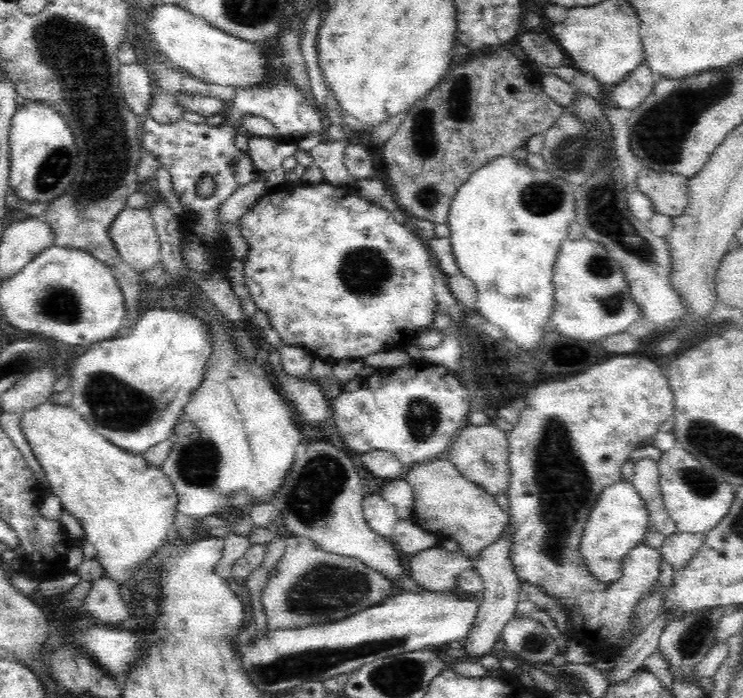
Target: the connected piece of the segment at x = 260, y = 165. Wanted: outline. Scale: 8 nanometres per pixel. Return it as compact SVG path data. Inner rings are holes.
M259 136L249 138L247 153L255 168L265 176L265 186L269 191L284 187L284 160L300 149L296 143L282 141L277 137Z

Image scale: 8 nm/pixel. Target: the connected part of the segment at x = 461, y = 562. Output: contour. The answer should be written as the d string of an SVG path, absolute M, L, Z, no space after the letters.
M439 545L418 552L409 562L409 576L427 591L452 590L458 575L473 566L473 561L460 550L448 552Z

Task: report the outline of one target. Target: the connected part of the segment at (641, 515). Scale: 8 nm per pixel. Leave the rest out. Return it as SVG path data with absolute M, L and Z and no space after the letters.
M620 480L607 486L588 515L579 542L579 551L592 576L604 584L612 584L622 576L624 558L652 530L646 505L631 482Z

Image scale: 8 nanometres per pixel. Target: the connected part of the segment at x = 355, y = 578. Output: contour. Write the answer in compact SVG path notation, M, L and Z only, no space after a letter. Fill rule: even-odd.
M291 535L285 541L284 554L260 597L269 630L336 622L379 605L386 596L393 595L392 582L356 557L328 552L302 536Z

